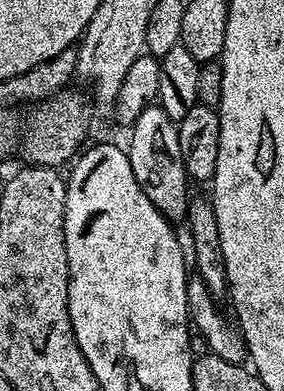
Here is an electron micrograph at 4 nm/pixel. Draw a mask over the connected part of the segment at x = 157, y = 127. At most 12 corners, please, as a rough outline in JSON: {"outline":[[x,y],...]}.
{"outline":[[152,103],[125,150],[145,197],[186,220],[189,180],[176,120]]}

